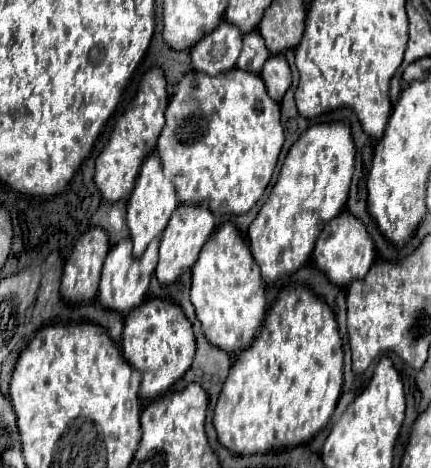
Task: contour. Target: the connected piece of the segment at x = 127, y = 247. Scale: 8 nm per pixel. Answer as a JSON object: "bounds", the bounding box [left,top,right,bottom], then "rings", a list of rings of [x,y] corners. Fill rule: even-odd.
{"bounds":[98,238,160,314],"rings":[[[156,238],[156,242],[150,242],[150,246],[142,258],[132,256],[132,242],[130,240],[122,240],[120,244],[112,246],[112,250],[108,252],[106,262],[104,262],[102,282],[100,282],[100,292],[98,292],[98,302],[102,308],[114,310],[120,314],[128,314],[130,310],[138,308],[146,300],[150,278],[156,270],[156,264],[158,264],[158,246],[160,246],[160,240]]]}

